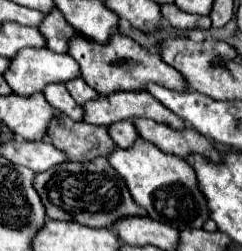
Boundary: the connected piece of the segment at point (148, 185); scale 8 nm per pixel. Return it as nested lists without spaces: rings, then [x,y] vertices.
[[[142,139],[130,149],[118,147],[116,151],[110,153],[108,161],[118,171],[118,175],[126,181],[138,205],[144,207],[148,211],[148,217],[152,217],[154,221],[166,223],[182,231],[182,227],[202,229],[204,223],[210,219],[208,201],[196,181],[194,169],[186,159],[162,153],[156,145]]]

